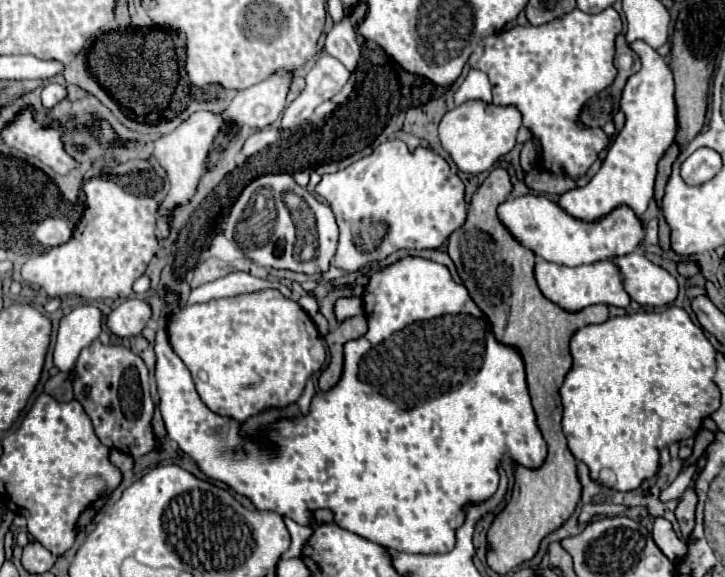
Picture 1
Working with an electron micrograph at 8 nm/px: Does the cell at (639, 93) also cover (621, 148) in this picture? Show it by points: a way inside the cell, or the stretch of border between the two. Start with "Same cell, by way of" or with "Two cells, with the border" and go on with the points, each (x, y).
Same cell, by way of (642, 127), (632, 149)

